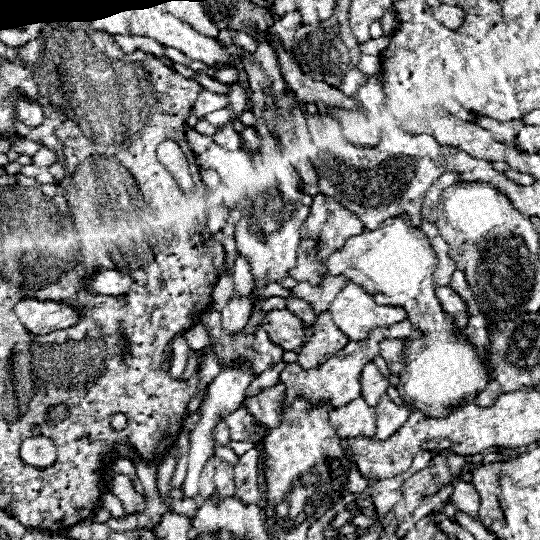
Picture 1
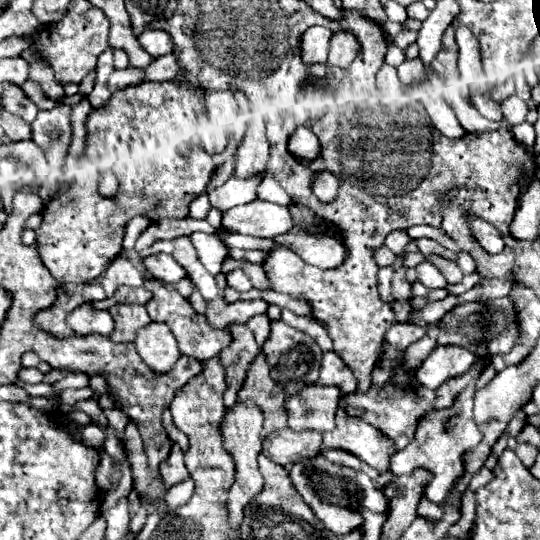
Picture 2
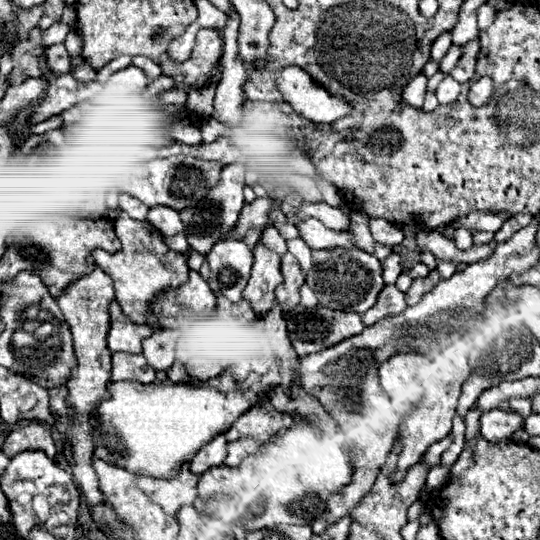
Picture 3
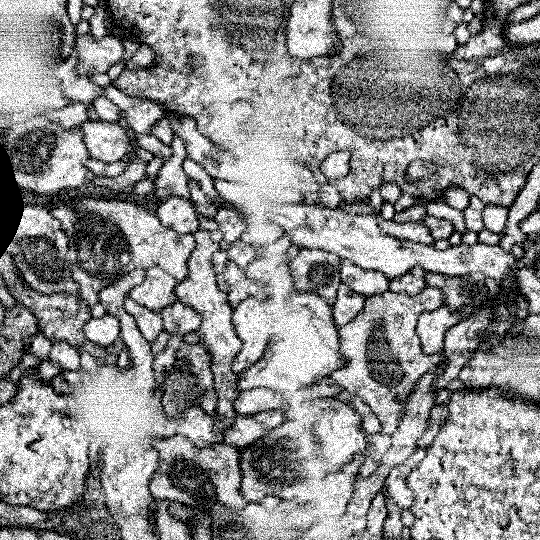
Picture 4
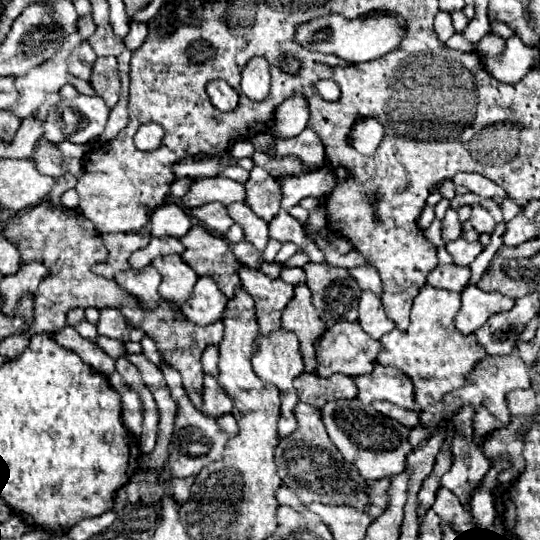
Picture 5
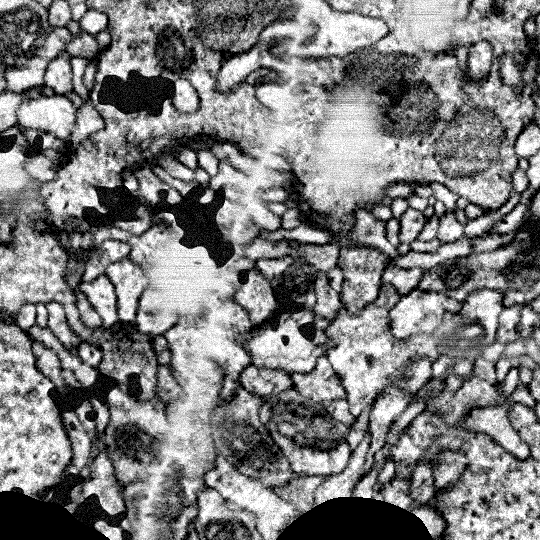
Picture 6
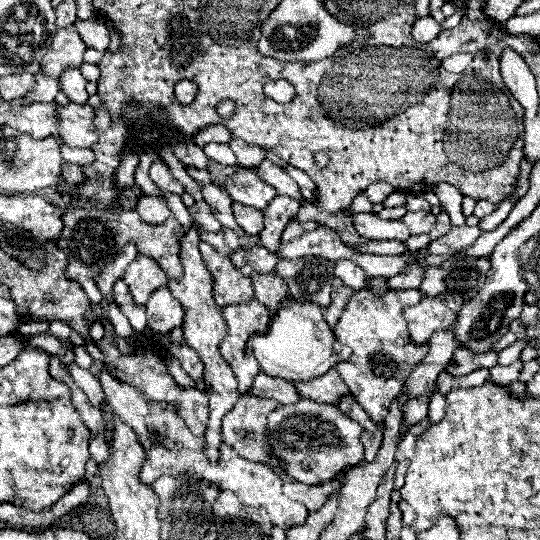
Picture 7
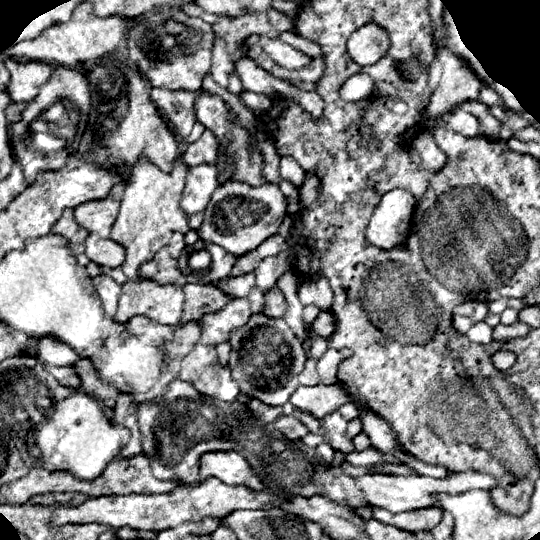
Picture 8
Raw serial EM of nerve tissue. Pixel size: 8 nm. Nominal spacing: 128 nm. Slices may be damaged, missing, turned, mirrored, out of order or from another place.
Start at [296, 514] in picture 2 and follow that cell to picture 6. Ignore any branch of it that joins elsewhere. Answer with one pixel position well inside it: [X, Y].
[239, 435]

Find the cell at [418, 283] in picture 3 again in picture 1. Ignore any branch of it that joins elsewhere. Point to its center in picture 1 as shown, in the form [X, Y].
[270, 149]

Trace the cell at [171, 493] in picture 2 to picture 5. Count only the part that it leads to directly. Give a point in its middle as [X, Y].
[227, 423]

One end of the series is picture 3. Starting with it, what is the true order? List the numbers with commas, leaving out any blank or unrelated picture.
3, 8, 1, 4, 7, 6, 5, 2

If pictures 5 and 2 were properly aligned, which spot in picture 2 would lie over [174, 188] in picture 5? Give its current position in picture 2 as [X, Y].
[130, 240]

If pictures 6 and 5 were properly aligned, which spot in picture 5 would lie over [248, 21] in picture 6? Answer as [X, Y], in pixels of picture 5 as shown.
[275, 11]

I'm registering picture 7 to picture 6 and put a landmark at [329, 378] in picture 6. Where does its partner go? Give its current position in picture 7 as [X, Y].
[344, 384]

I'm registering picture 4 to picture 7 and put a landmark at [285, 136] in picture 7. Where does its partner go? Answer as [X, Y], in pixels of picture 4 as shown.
[299, 139]

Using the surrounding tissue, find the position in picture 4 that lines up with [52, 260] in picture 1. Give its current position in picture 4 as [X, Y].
[356, 10]

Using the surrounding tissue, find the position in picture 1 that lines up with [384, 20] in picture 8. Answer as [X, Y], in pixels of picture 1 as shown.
[17, 468]

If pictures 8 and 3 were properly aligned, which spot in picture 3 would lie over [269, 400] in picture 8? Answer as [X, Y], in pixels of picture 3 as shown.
[381, 299]

